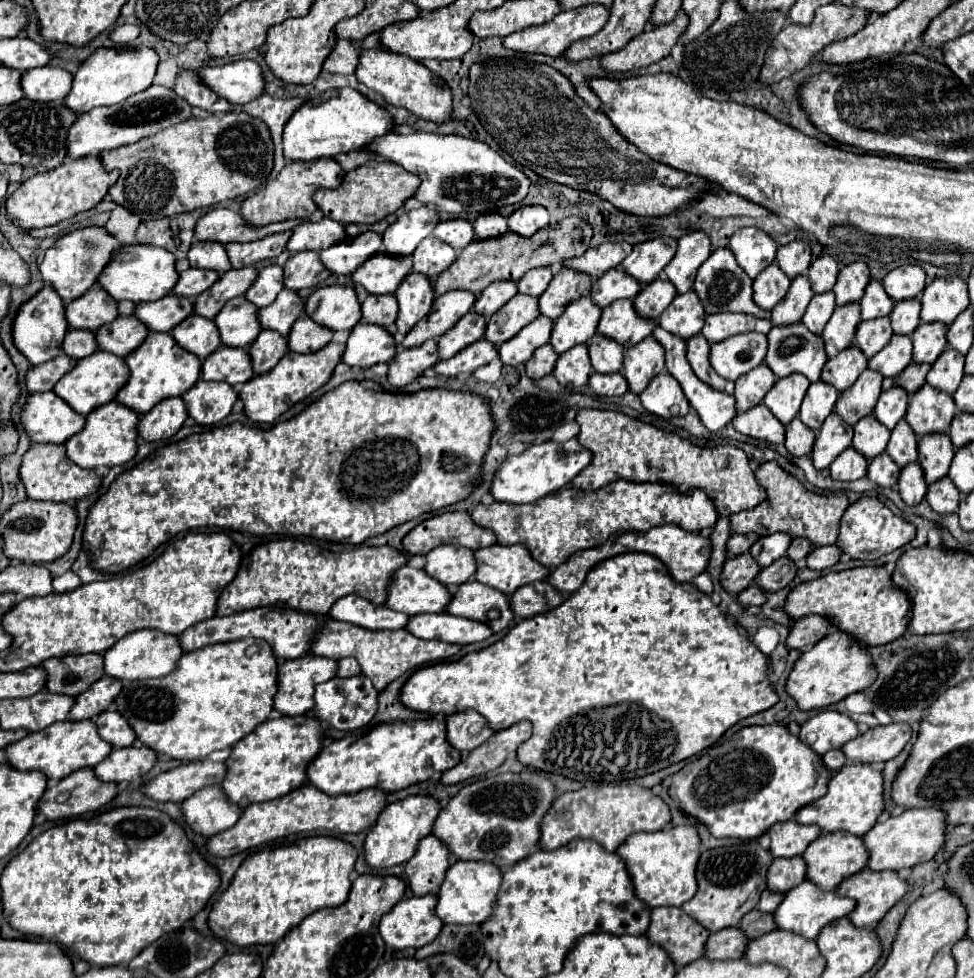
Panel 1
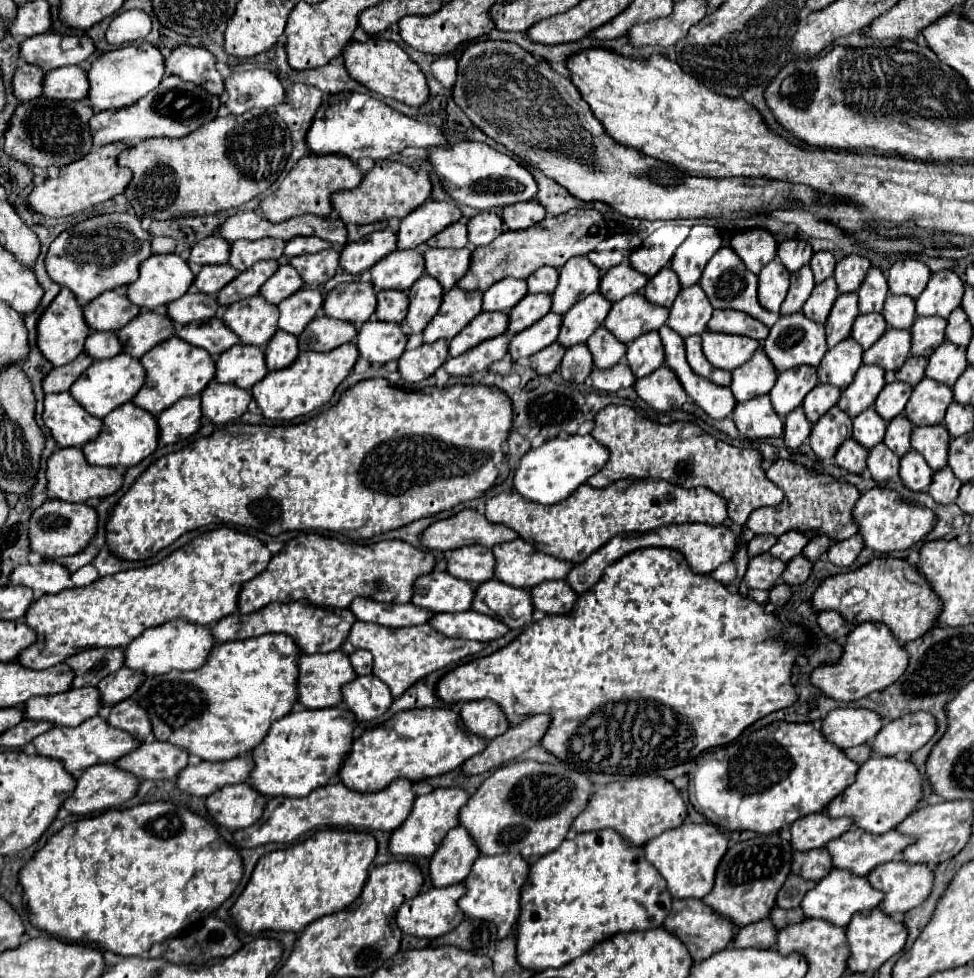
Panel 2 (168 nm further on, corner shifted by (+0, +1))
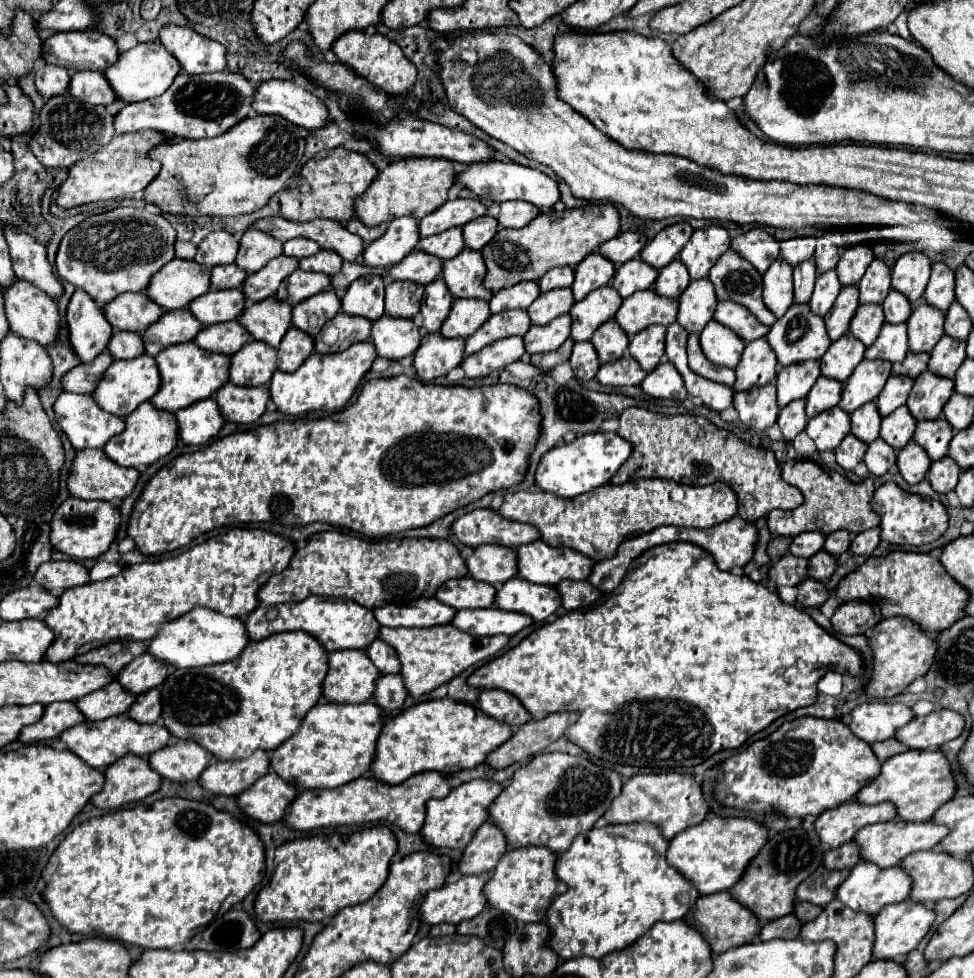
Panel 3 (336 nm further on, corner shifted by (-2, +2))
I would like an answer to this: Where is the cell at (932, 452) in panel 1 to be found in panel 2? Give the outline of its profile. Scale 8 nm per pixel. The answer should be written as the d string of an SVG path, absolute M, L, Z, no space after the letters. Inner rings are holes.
M918 426L912 430L912 448L924 456L928 466L936 472L946 466L950 434L944 426Z

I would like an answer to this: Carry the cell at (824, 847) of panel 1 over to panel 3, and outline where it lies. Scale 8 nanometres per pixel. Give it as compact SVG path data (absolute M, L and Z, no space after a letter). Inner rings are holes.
M886 821L886 823L874 823L868 827L862 827L856 837L854 843L858 845L860 851L860 859L870 861L874 865L878 865L880 869L888 869L894 867L902 861L902 857L906 857L908 853L914 851L922 851L922 849L932 849L940 843L940 839L944 839L948 835L948 829L944 825L936 825L936 823L904 823L904 821Z

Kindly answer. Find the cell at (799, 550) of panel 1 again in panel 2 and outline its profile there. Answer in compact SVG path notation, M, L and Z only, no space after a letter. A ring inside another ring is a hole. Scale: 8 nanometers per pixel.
M814 536L814 538L808 542L808 546L806 546L806 550L804 550L804 556L810 558L812 562L816 562L816 560L820 558L820 554L828 550L830 544L834 544L830 538L826 538L826 536Z

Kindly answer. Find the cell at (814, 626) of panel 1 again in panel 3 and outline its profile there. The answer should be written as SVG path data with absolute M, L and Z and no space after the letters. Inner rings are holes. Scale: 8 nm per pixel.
M848 601L834 611L830 621L834 631L840 635L862 635L862 633L868 633L868 629L872 629L880 619L882 615L878 607L874 611L870 603Z

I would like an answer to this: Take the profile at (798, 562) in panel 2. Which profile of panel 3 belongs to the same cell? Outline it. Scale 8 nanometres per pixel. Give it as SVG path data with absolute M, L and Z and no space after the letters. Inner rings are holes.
M820 551L816 553L816 557L808 559L808 577L814 581L828 579L834 573L834 569L836 569L836 559L826 551Z

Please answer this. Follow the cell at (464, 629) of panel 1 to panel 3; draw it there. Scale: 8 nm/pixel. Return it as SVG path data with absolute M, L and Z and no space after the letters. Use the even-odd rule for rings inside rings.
M464 609L458 611L452 619L452 625L456 629L464 629L464 633L472 635L516 635L520 629L528 627L532 623L530 617L500 609Z

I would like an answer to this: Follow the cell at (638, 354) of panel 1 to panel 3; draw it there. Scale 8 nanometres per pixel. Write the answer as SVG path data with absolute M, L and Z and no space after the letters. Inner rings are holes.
M650 325L632 337L628 351L646 373L654 371L664 355L664 337L666 337L664 325Z

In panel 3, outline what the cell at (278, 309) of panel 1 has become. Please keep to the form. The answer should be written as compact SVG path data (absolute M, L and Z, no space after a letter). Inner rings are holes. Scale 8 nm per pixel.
M332 289L312 295L308 301L292 307L292 327L314 337L322 325L340 311L340 301Z

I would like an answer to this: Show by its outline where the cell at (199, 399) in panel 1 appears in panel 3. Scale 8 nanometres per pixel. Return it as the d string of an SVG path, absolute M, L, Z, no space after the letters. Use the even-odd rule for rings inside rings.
M228 381L216 391L214 399L226 421L254 423L264 413L270 395L266 387L240 387Z

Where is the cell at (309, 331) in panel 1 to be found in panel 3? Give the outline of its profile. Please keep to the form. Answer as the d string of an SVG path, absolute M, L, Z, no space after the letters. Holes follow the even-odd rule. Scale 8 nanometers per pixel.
M338 313L332 321L336 329L338 329L338 341L334 345L324 345L320 335L314 339L314 349L316 353L336 353L336 351L344 351L348 349L350 345L354 343L360 343L360 341L368 341L370 337L370 327L372 327L372 321L370 319L364 319L364 317L352 317L352 315L346 315L346 313Z

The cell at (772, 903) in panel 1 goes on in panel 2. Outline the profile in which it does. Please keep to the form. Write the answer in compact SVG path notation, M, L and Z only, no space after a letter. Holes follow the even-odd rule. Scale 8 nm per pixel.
M794 876L790 880L786 880L786 884L782 886L782 890L778 892L778 898L776 898L776 904L780 908L798 908L802 898L806 896L808 890L812 890L816 886L816 882L810 882L810 880L802 880L800 876Z

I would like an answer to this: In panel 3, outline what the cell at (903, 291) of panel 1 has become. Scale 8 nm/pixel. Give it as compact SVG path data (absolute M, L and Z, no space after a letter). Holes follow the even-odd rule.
M912 251L900 255L892 267L892 289L904 293L910 303L918 303L930 279L932 263L924 253Z

